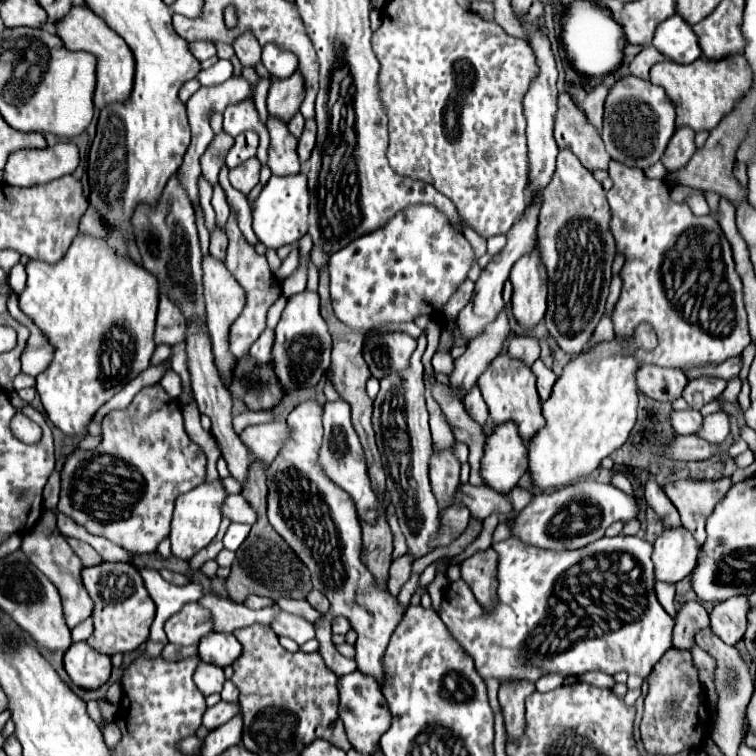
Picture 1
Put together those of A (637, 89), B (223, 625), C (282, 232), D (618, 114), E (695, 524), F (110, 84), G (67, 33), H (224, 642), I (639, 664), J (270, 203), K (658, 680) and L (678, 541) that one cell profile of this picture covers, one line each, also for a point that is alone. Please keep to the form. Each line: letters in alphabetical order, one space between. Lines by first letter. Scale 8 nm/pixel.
A D
B
C J
E
F G
H
I
K
L

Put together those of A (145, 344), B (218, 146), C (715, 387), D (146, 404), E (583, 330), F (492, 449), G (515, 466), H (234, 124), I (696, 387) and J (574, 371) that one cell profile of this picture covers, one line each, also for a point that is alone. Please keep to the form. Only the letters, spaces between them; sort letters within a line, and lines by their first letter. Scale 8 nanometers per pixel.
A
B
C I
D
E
F G
H
J

